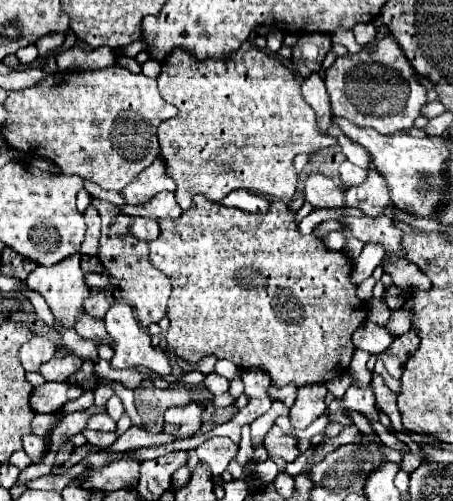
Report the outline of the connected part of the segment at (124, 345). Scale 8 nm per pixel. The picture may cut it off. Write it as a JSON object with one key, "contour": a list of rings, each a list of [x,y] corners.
{"contour":[[[113,303],[111,309],[105,315],[105,325],[107,325],[107,333],[113,339],[113,349],[115,355],[111,359],[111,365],[115,369],[131,369],[131,367],[147,367],[149,371],[153,371],[159,377],[167,377],[173,373],[173,367],[169,363],[169,357],[165,355],[165,351],[161,347],[153,347],[151,335],[147,331],[141,329],[141,325],[135,321],[133,309],[129,305],[123,303]]]}

